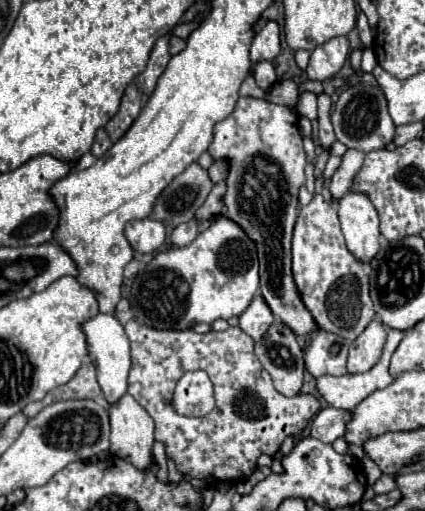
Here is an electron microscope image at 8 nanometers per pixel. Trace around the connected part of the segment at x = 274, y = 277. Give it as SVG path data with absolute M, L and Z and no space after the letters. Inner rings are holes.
M240 97L230 117L214 127L214 141L208 147L214 159L228 159L228 189L224 197L226 215L254 237L260 259L260 293L274 315L298 333L308 337L318 329L310 311L302 305L292 279L290 241L298 215L298 189L304 185L306 153L302 135L298 133L298 113L290 107L270 103L266 99ZM254 107L254 111L252 111Z

